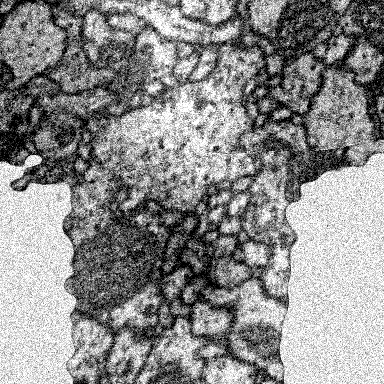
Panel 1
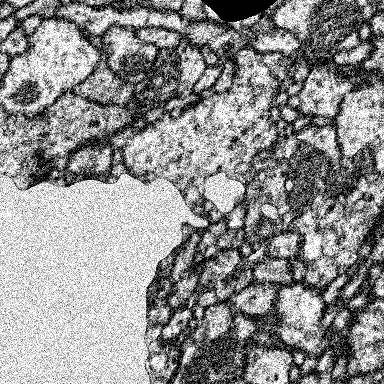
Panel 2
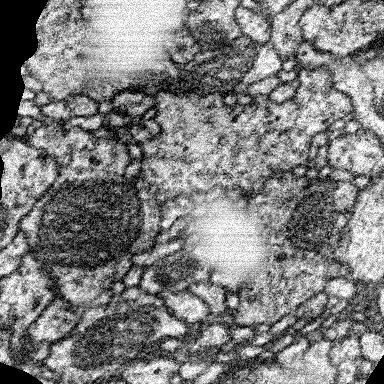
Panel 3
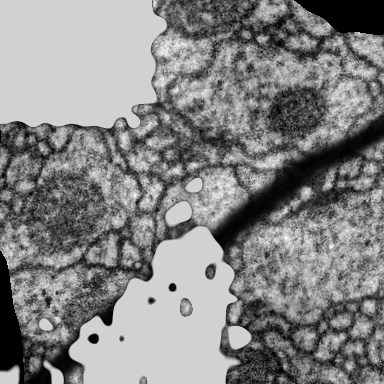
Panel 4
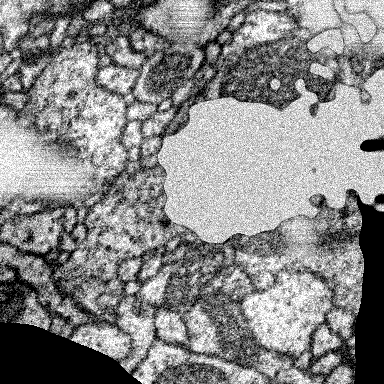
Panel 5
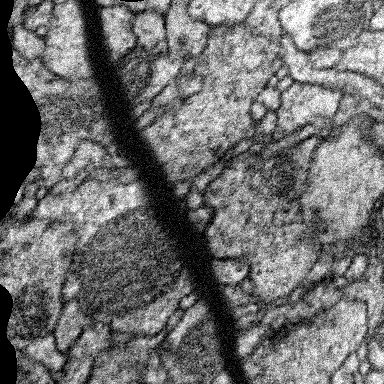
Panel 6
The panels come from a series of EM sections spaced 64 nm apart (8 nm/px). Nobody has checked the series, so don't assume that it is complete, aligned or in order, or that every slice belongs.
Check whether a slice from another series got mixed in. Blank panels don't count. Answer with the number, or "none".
4

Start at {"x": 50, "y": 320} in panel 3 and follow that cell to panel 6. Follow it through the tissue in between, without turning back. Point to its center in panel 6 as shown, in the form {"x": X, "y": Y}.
{"x": 155, "y": 376}

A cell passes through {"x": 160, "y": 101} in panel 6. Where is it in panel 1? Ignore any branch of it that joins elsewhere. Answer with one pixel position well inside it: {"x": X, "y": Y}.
{"x": 183, "y": 68}

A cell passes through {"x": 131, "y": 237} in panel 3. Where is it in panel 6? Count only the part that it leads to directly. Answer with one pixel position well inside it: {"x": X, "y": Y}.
{"x": 139, "y": 257}

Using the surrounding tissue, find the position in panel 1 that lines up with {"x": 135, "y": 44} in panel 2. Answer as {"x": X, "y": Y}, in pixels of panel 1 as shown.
{"x": 108, "y": 31}

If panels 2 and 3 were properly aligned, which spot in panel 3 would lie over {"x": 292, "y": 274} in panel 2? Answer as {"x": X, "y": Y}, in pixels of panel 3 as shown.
{"x": 220, "y": 301}

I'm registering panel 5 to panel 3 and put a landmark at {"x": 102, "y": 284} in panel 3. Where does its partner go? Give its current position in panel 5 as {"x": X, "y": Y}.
{"x": 239, "y": 34}

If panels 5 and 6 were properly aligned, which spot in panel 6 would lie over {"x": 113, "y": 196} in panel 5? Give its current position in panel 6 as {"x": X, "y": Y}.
{"x": 226, "y": 152}

